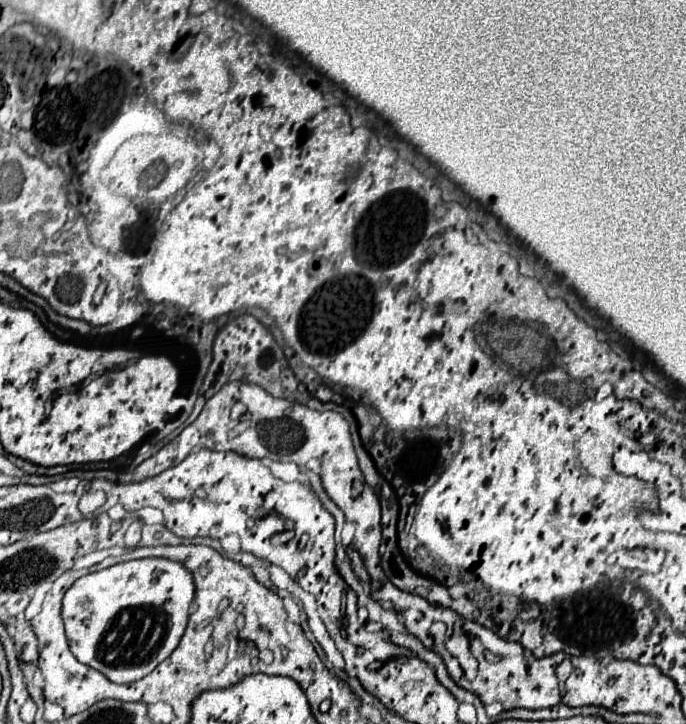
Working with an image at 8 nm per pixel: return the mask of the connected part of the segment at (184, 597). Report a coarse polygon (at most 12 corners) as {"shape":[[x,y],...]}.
{"shape":[[152,557],[76,579],[80,663],[138,681],[178,647],[196,587]]}

